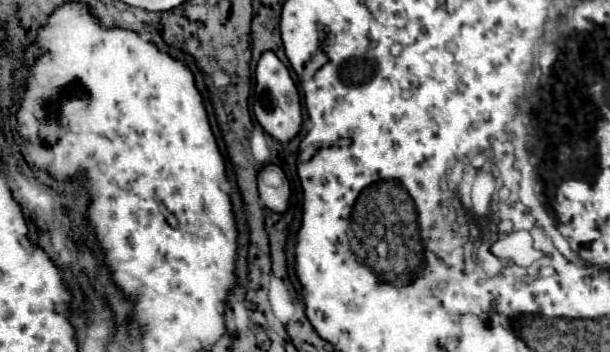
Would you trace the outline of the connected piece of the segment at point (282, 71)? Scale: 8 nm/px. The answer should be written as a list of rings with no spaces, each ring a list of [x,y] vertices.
[[[264,52],[262,58],[256,64],[256,86],[254,86],[254,114],[260,126],[274,136],[280,142],[292,140],[300,132],[302,124],[302,108],[300,108],[300,96],[298,90],[290,78],[288,68],[280,62],[280,58],[274,52]]]

